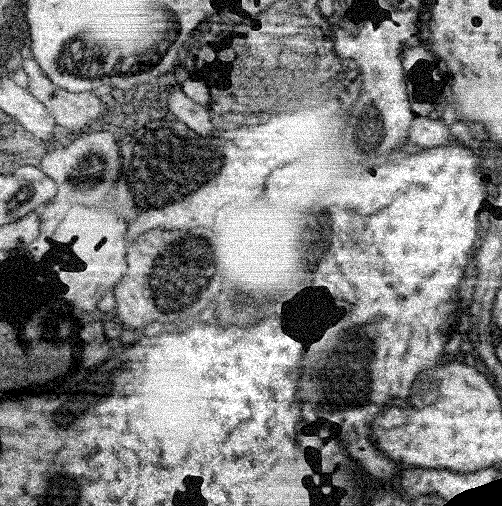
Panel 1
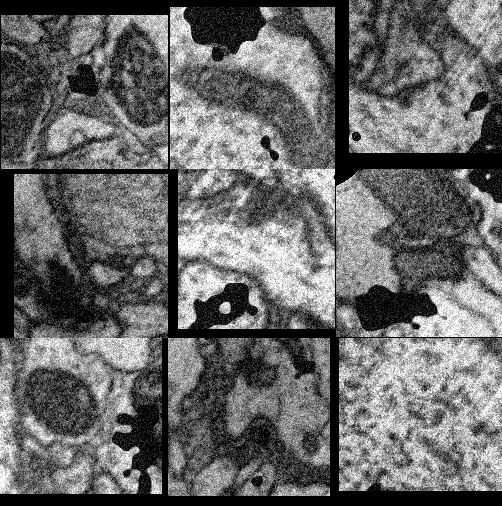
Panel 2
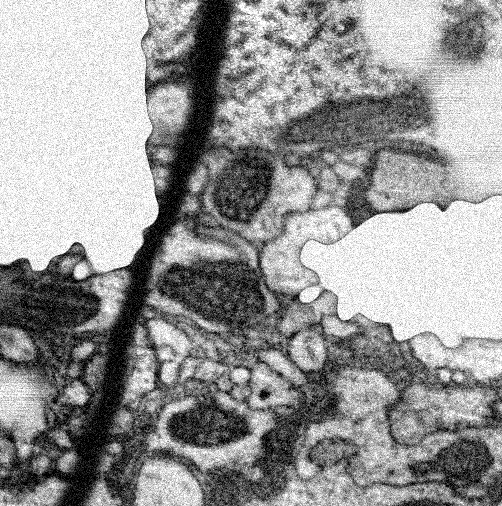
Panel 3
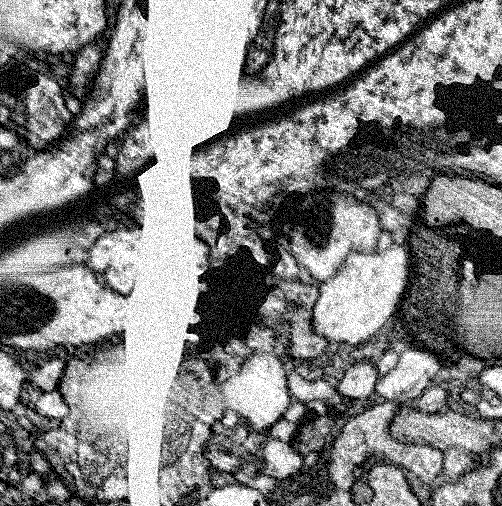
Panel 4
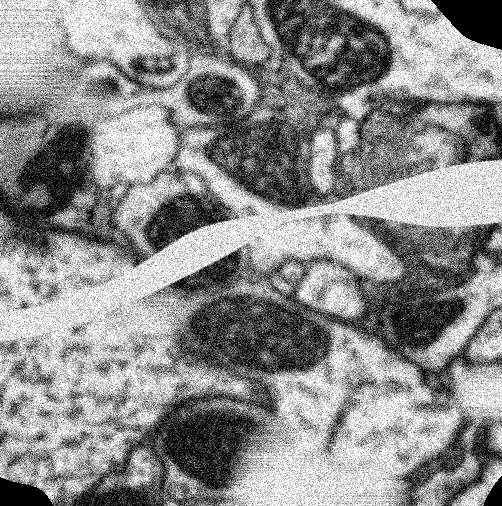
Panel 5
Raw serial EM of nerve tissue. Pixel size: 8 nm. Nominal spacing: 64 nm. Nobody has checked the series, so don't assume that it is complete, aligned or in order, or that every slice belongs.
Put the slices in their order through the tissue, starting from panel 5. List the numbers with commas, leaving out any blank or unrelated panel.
5, 1, 2, 3, 4

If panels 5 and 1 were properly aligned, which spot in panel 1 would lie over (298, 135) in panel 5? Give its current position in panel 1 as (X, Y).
(165, 127)

